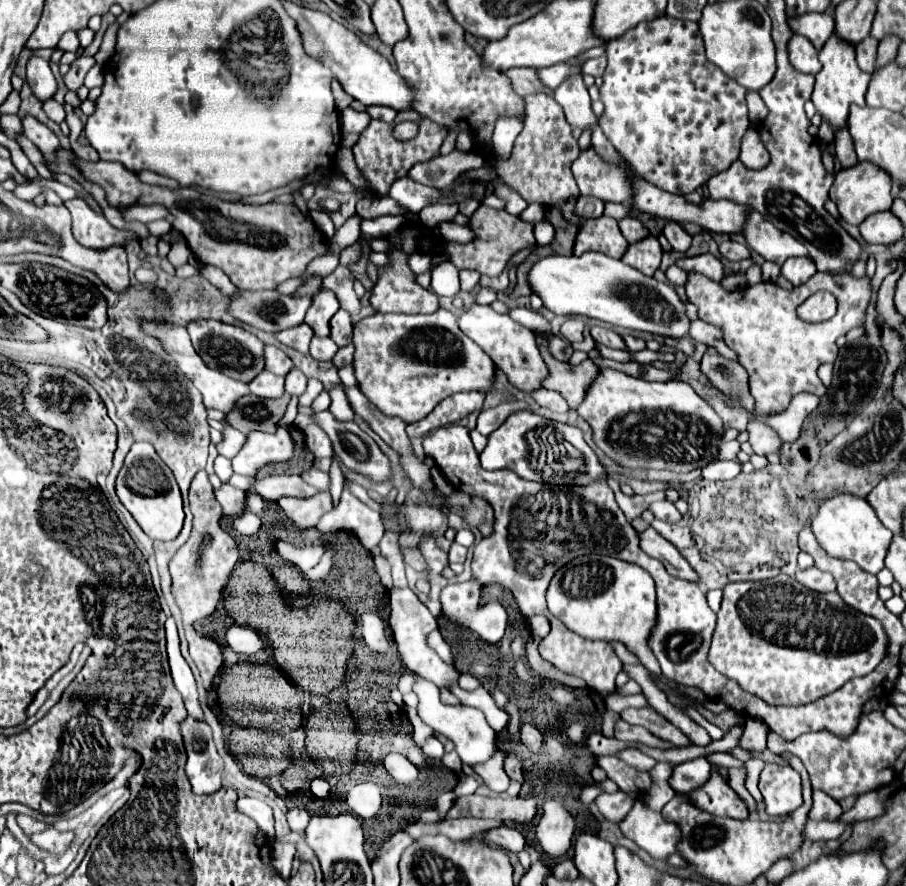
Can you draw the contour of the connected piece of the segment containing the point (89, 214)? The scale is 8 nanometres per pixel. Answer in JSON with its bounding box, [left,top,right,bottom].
[67,200,137,250]

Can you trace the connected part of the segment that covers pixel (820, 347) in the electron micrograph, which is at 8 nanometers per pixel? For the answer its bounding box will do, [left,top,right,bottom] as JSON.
[687,272,871,416]

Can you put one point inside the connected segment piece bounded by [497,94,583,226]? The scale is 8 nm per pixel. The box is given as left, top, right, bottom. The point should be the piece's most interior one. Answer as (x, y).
(539, 169)

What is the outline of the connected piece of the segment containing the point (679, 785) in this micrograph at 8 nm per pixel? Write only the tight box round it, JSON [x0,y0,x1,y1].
[669,758,711,794]

